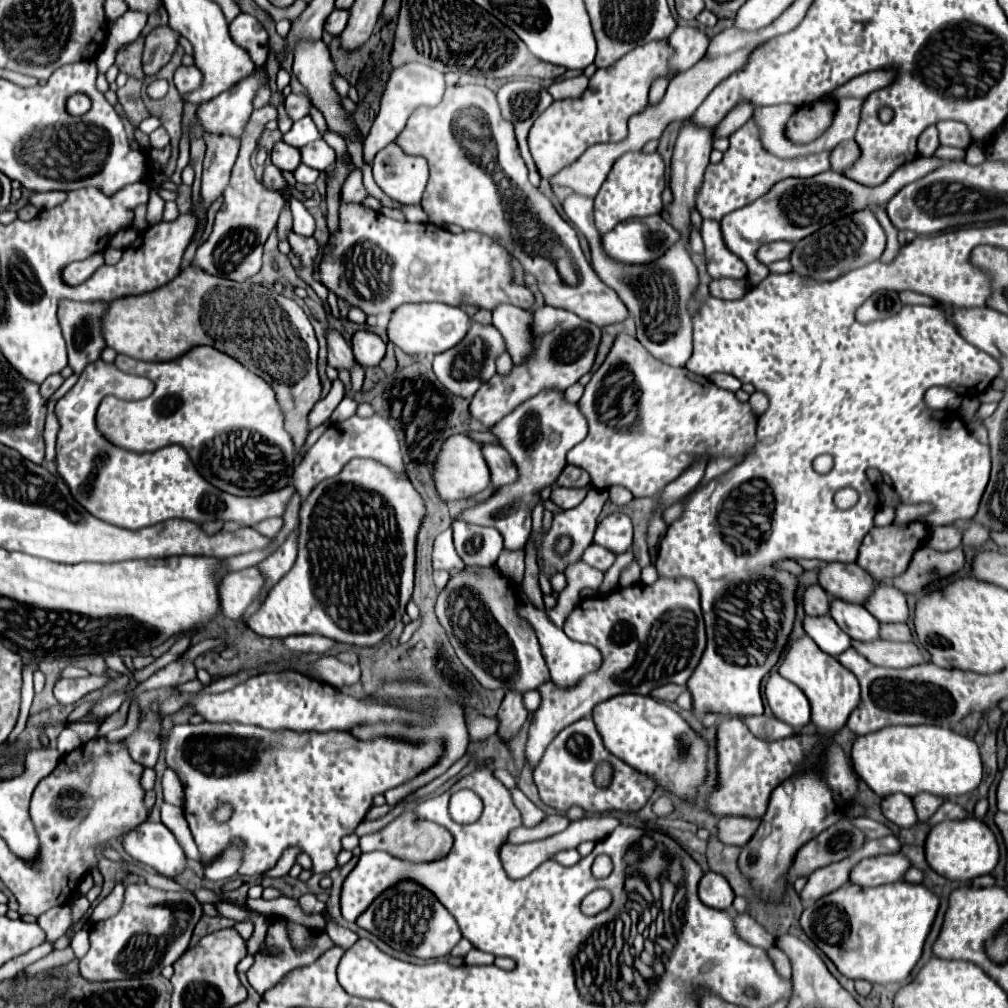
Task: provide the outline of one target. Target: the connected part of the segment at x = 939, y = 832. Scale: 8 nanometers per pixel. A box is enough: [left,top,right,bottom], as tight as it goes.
[924,816,1000,882]

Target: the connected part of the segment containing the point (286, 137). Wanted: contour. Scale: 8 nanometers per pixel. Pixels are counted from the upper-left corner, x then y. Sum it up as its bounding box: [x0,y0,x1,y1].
[282,116,320,148]

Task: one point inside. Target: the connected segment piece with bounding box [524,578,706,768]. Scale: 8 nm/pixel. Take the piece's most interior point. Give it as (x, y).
(642, 647)

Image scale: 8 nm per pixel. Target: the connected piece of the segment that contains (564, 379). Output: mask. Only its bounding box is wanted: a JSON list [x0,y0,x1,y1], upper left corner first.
[470,306,602,428]

